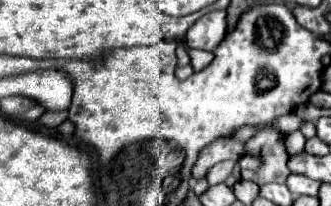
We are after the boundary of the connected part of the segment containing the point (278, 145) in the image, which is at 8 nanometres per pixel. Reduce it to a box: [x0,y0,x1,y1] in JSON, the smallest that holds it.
[241,131,289,185]

